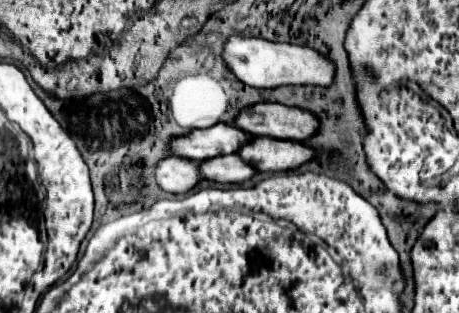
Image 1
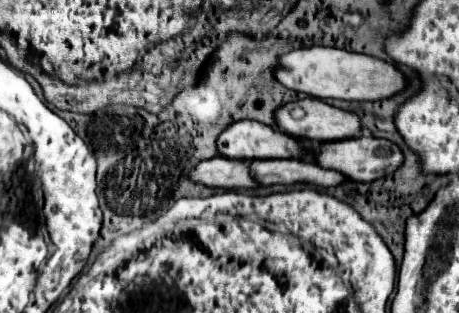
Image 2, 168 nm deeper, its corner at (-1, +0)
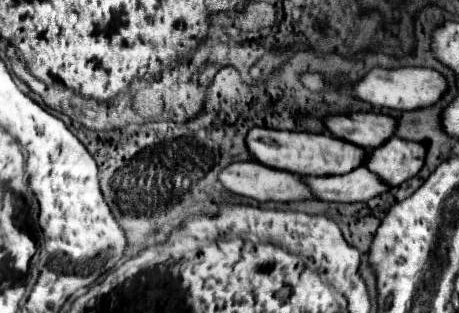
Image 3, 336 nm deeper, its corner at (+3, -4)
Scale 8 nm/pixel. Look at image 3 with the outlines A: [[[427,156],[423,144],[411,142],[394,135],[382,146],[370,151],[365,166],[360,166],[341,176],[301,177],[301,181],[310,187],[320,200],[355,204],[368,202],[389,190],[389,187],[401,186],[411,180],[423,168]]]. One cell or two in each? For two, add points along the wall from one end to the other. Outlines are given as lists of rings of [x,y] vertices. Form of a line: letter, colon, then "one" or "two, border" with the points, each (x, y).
A: two, border (364, 168), (373, 171), (388, 187)

